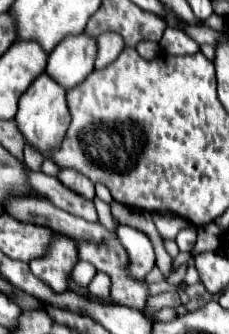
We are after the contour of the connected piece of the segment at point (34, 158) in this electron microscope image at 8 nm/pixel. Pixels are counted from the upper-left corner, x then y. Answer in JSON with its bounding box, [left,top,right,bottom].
[24,146,44,170]

